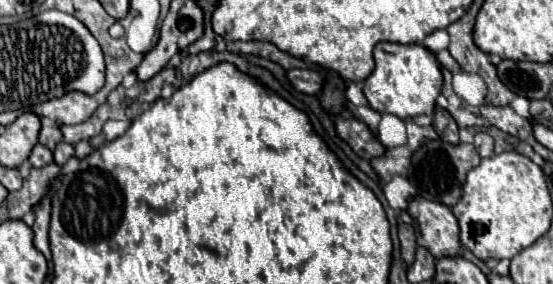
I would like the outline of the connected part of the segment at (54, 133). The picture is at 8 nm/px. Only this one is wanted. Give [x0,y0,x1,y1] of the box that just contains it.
[40,126,62,150]

